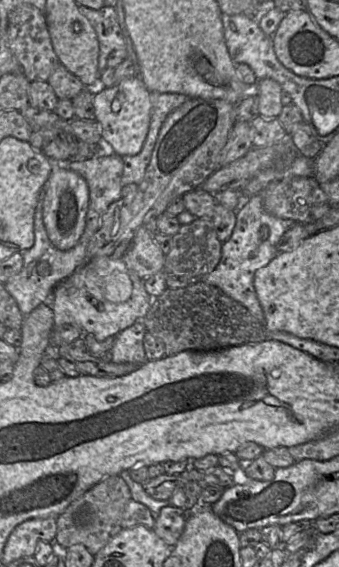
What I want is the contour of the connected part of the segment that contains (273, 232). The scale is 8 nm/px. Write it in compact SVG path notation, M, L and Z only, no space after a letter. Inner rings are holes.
M260 193L245 198L243 204L236 210L236 223L231 236L222 243L219 263L201 281L217 287L224 294L245 306L260 324L265 326L263 309L254 288L254 274L279 253L278 242L283 234L296 223L292 219L279 218L266 212ZM262 226L267 226L269 229L265 240L260 238Z

